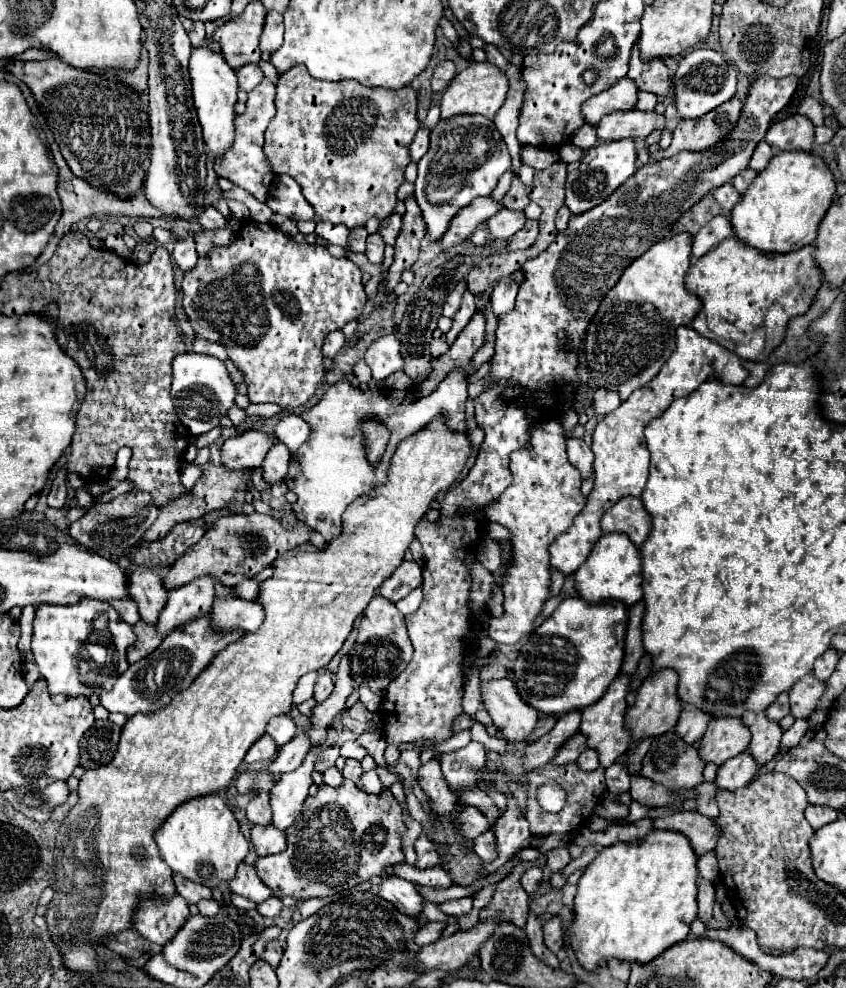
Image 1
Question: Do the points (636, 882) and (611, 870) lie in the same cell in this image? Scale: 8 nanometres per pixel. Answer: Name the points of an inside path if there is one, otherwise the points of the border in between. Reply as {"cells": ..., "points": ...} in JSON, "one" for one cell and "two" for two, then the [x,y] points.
{"cells":"one","points":[[624,882]]}

